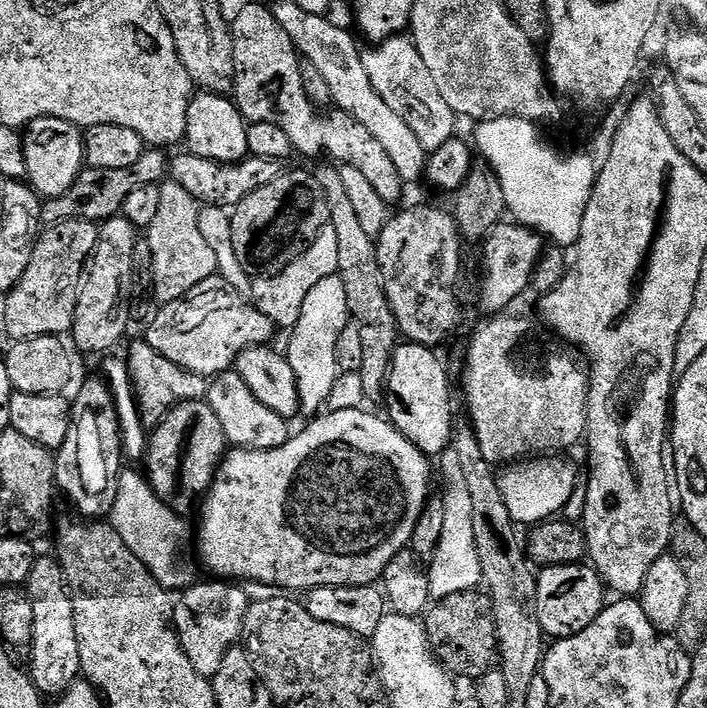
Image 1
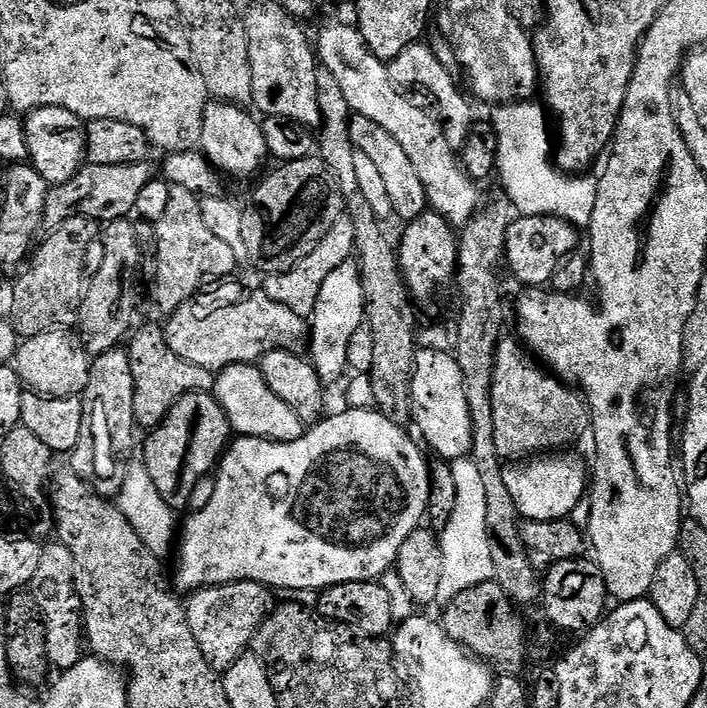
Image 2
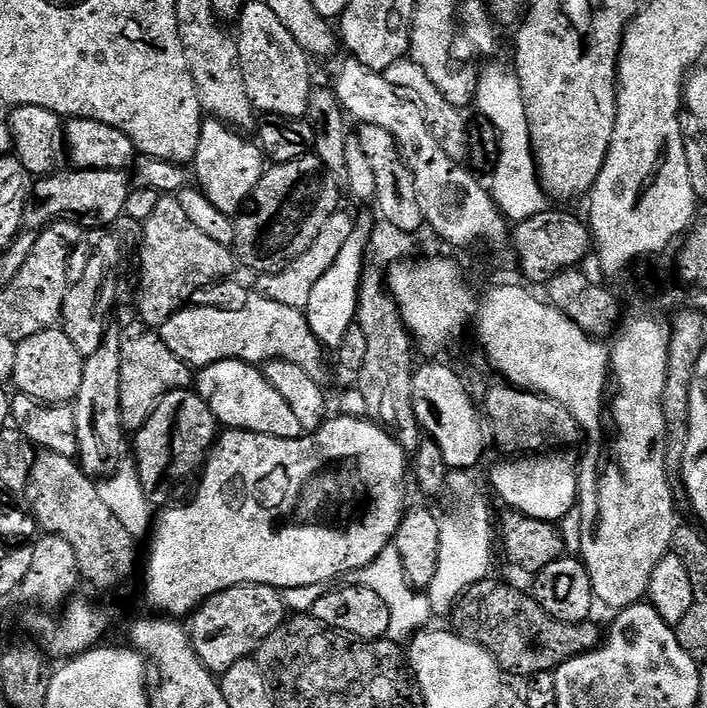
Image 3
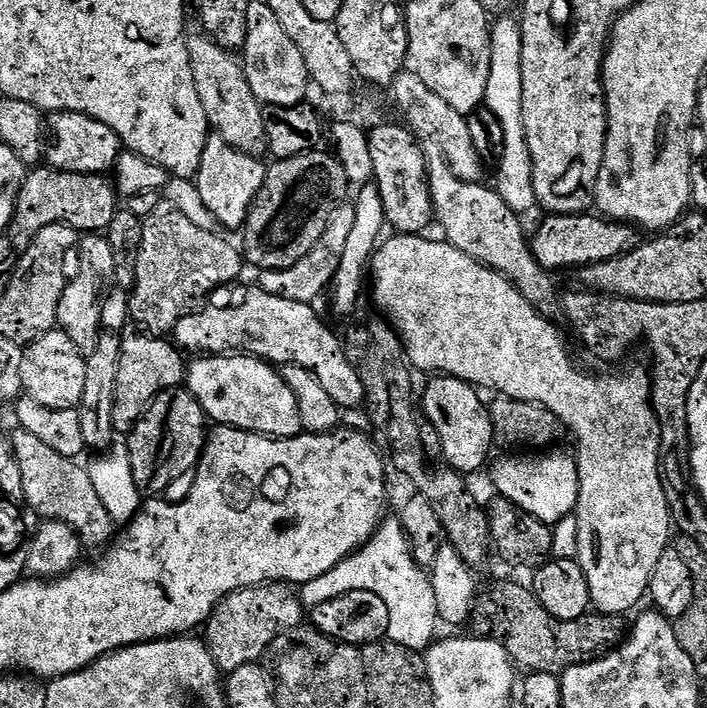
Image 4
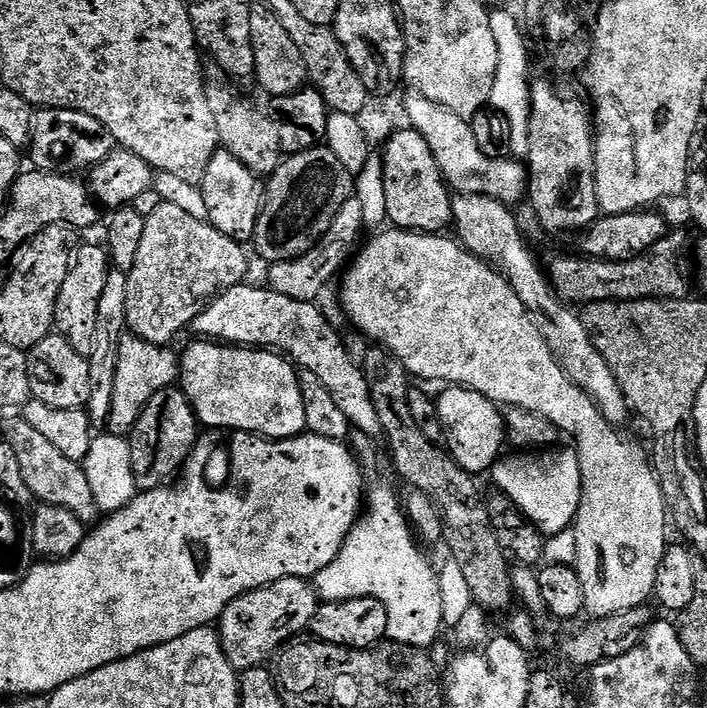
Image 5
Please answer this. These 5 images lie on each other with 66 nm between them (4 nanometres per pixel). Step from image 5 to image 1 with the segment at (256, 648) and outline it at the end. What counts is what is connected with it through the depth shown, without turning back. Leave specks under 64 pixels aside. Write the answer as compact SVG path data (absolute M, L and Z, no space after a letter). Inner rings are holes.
M212 582L216 584L195 584L189 583L179 593L172 609L172 622L180 639L182 650L186 658L190 658L194 670L206 677L214 677L218 674L218 666L222 666L222 658L228 651L237 647L245 635L244 619L248 613L250 599L243 587L236 582Z

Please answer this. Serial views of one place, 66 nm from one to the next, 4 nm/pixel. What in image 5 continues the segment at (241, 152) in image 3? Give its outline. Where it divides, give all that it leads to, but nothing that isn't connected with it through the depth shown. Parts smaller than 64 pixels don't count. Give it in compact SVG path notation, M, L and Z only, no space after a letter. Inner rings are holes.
M217 151L208 163L208 169L202 177L202 191L206 206L209 207L208 220L222 234L232 240L248 242L255 237L260 212L264 208L266 184L261 177L248 169L233 152ZM204 183L204 184L203 184Z

